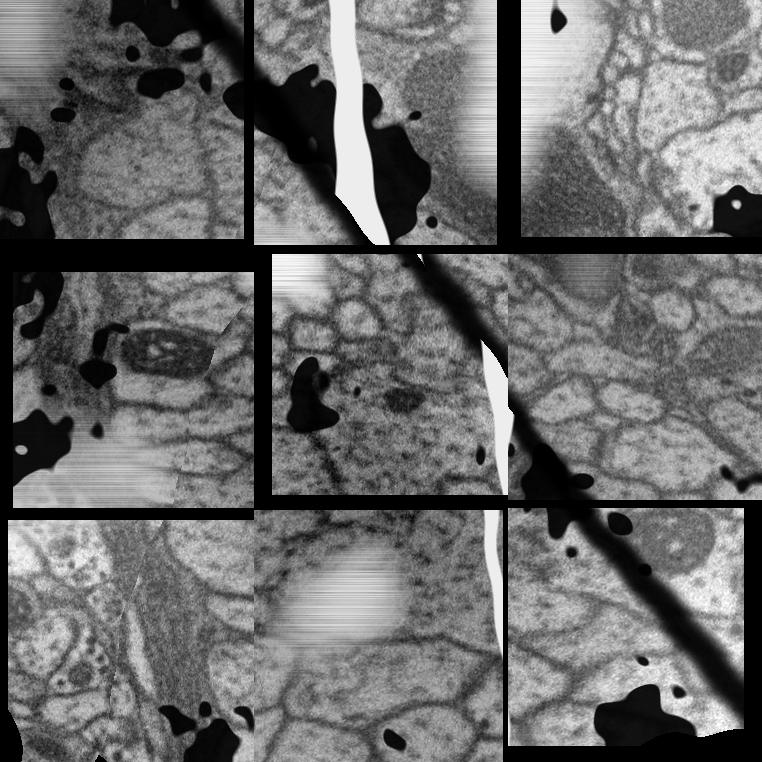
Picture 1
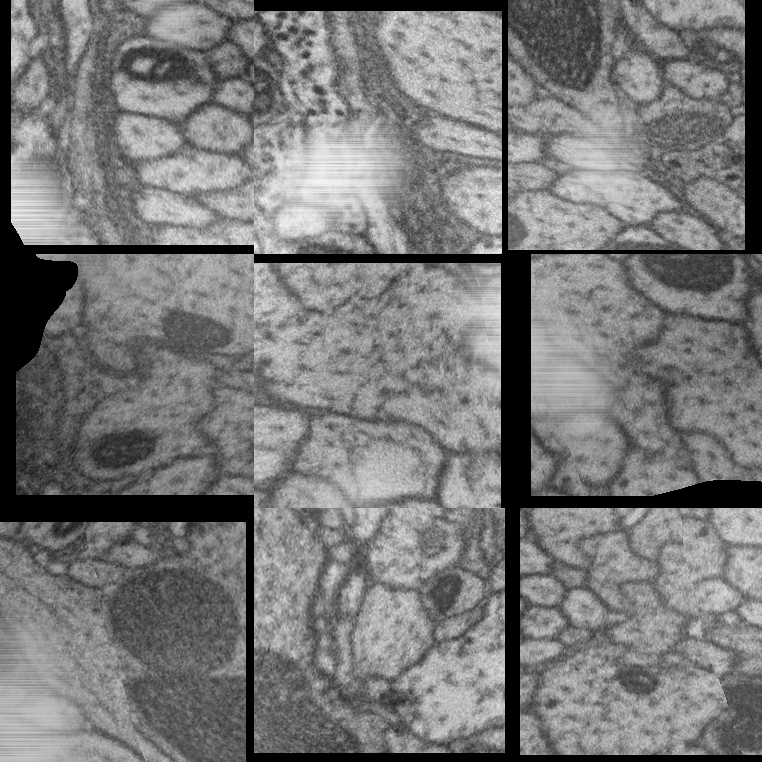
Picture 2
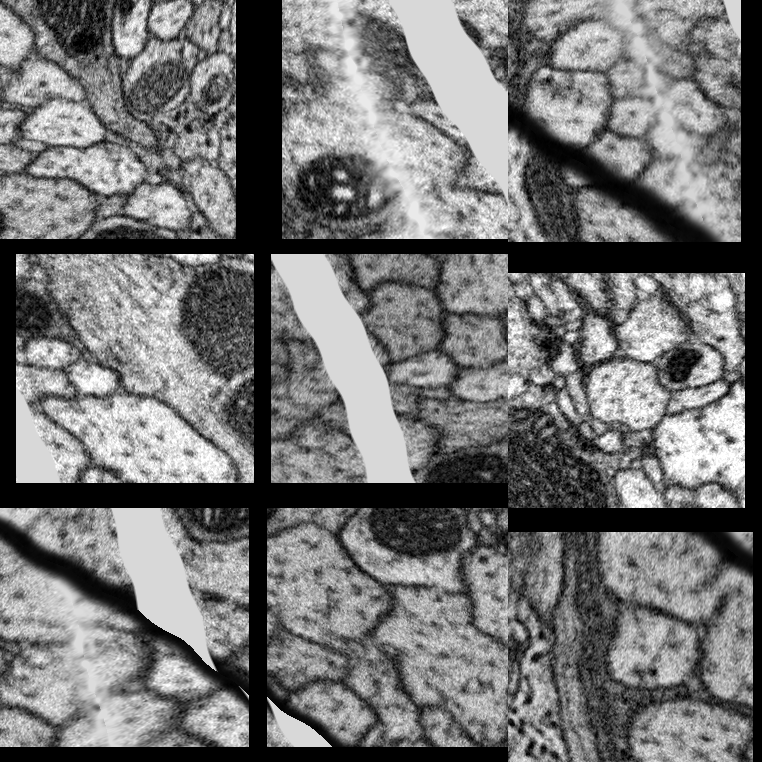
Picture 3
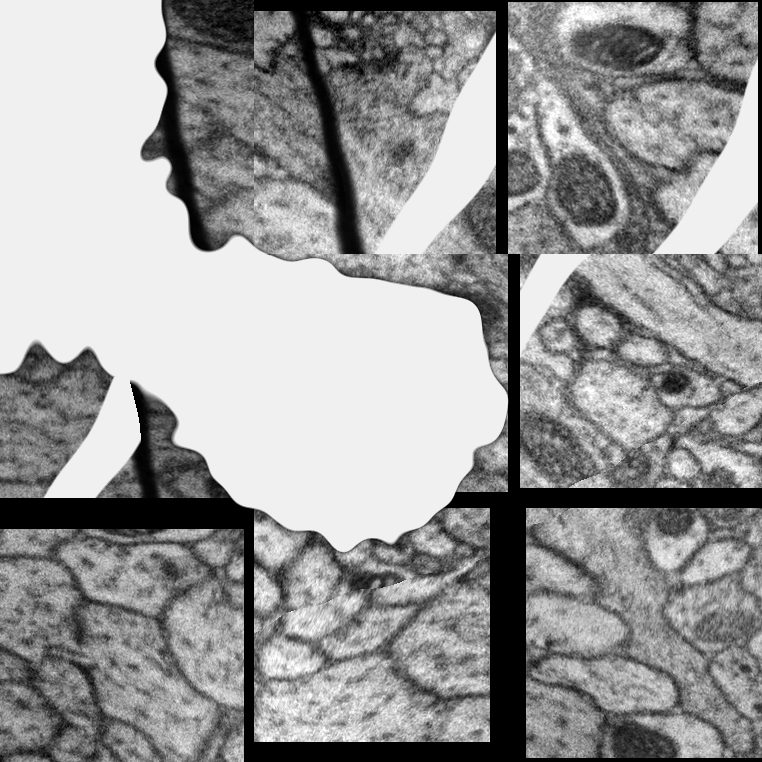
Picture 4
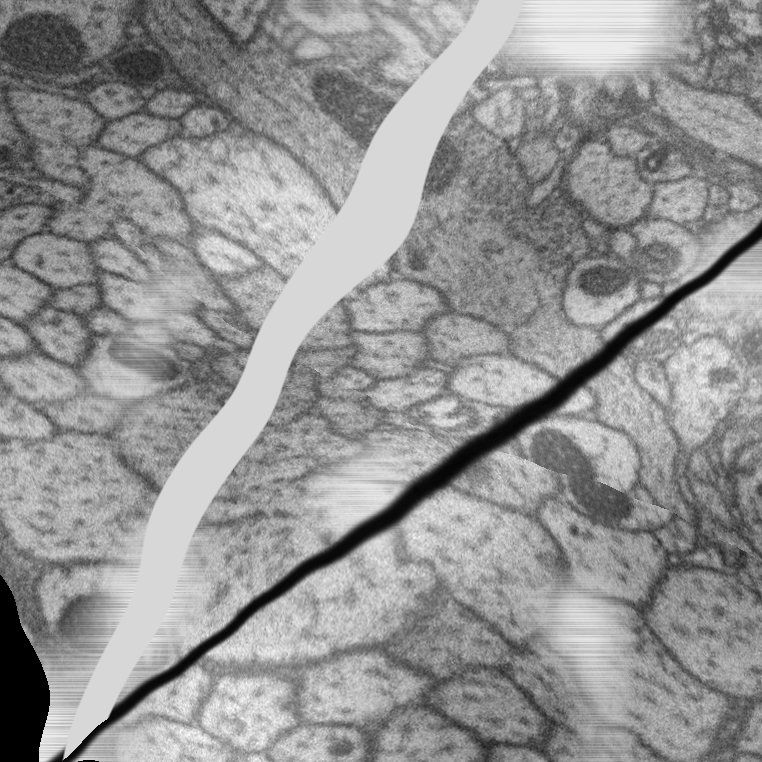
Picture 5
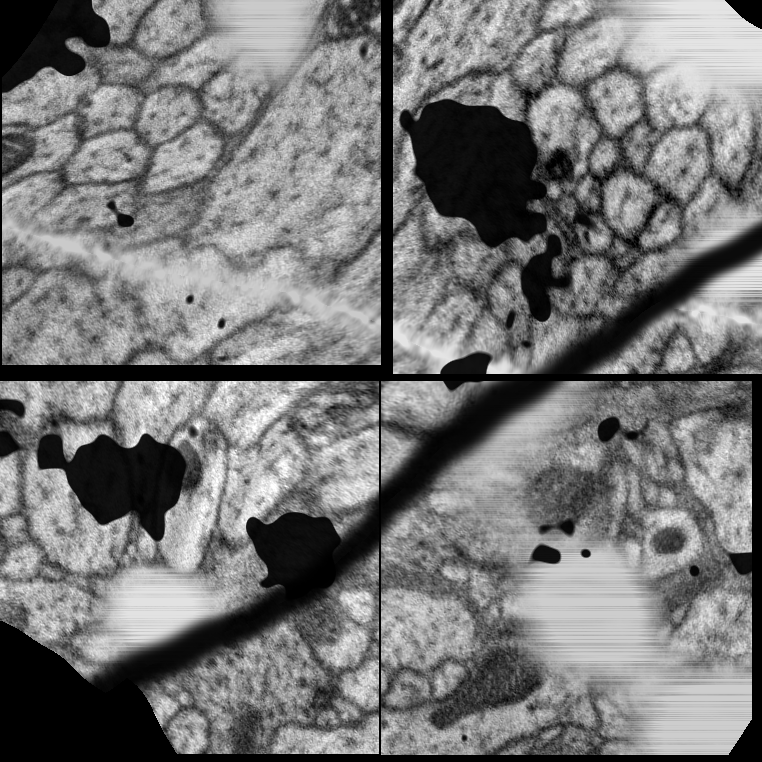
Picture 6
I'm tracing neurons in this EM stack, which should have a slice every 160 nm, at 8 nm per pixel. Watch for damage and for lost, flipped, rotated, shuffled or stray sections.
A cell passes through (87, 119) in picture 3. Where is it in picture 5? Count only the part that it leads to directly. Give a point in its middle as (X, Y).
(501, 380)

